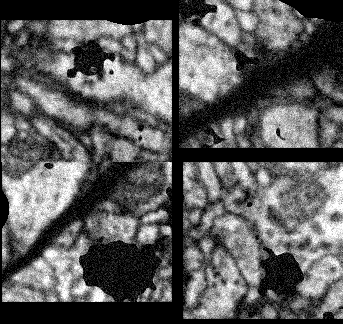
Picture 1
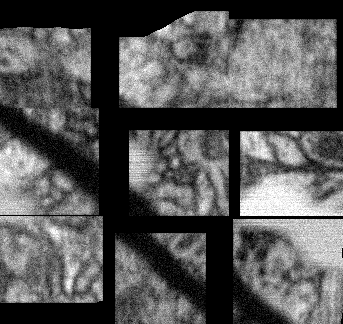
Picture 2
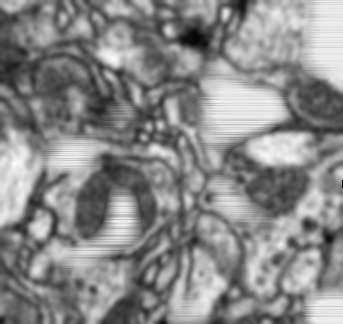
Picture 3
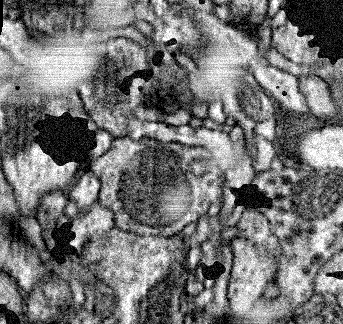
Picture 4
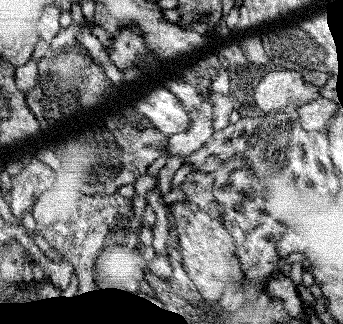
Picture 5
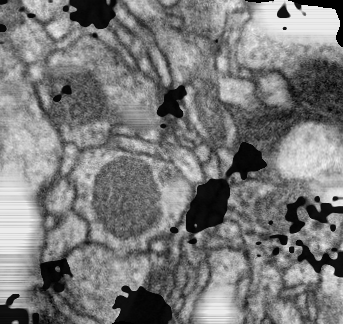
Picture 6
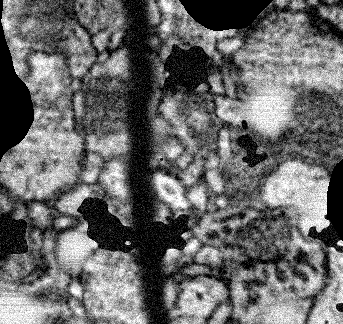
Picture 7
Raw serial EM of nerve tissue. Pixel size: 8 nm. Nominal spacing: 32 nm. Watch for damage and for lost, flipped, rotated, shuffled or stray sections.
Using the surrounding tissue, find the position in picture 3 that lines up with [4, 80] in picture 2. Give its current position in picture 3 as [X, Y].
[27, 57]

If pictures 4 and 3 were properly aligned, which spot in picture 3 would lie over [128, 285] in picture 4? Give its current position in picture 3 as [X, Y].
[90, 307]

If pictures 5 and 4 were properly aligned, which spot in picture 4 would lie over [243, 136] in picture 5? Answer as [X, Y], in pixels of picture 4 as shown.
[286, 183]

